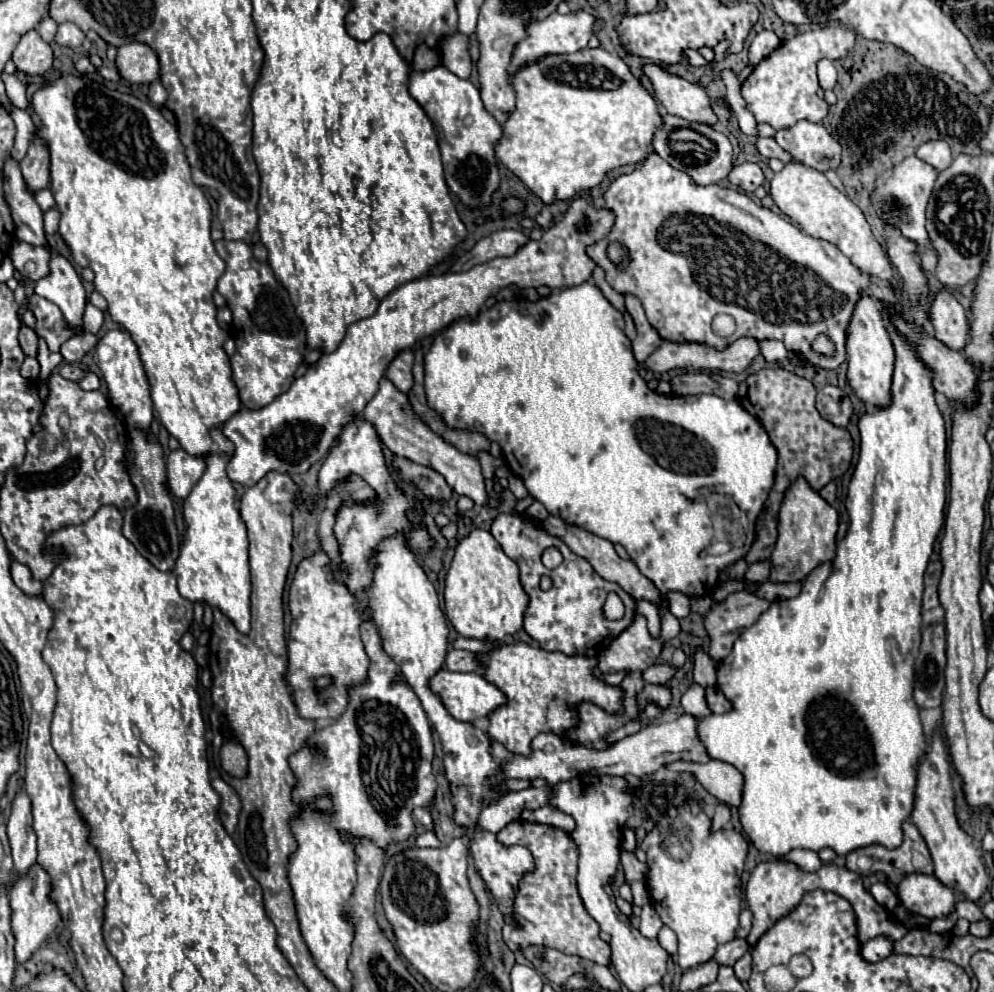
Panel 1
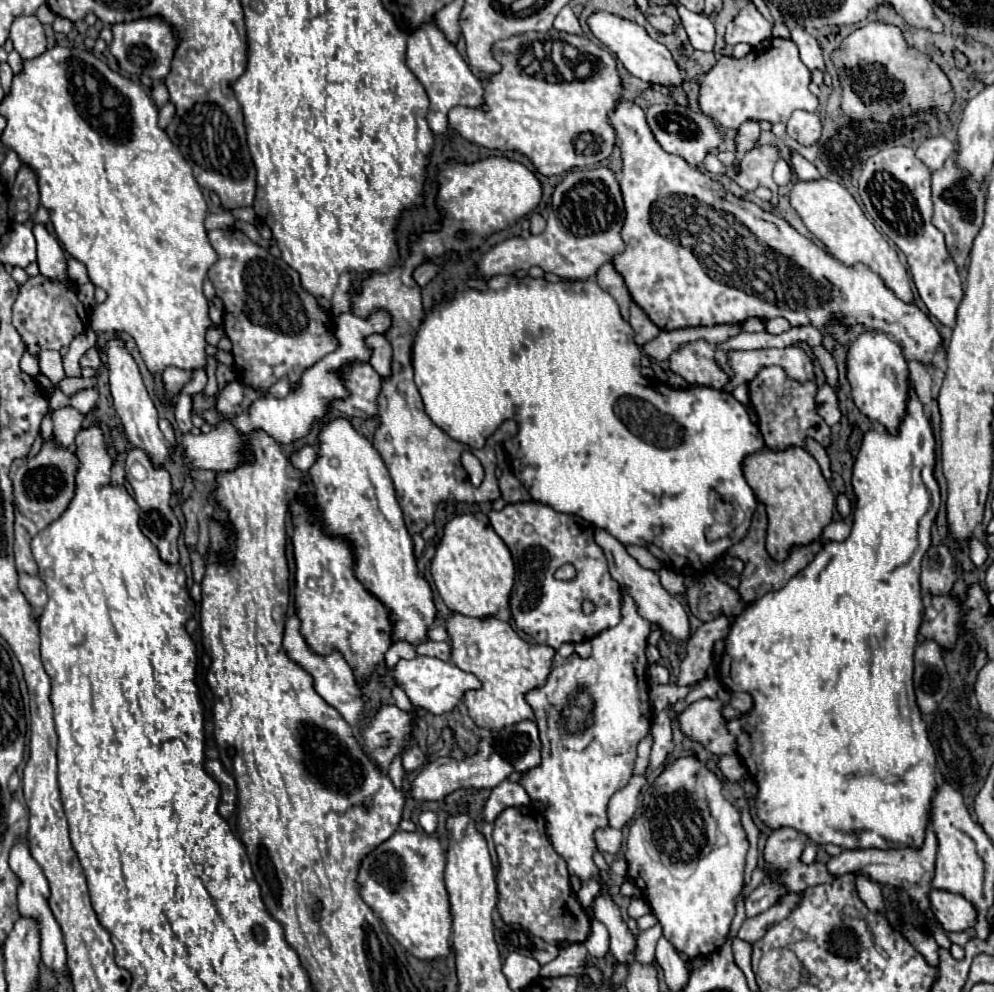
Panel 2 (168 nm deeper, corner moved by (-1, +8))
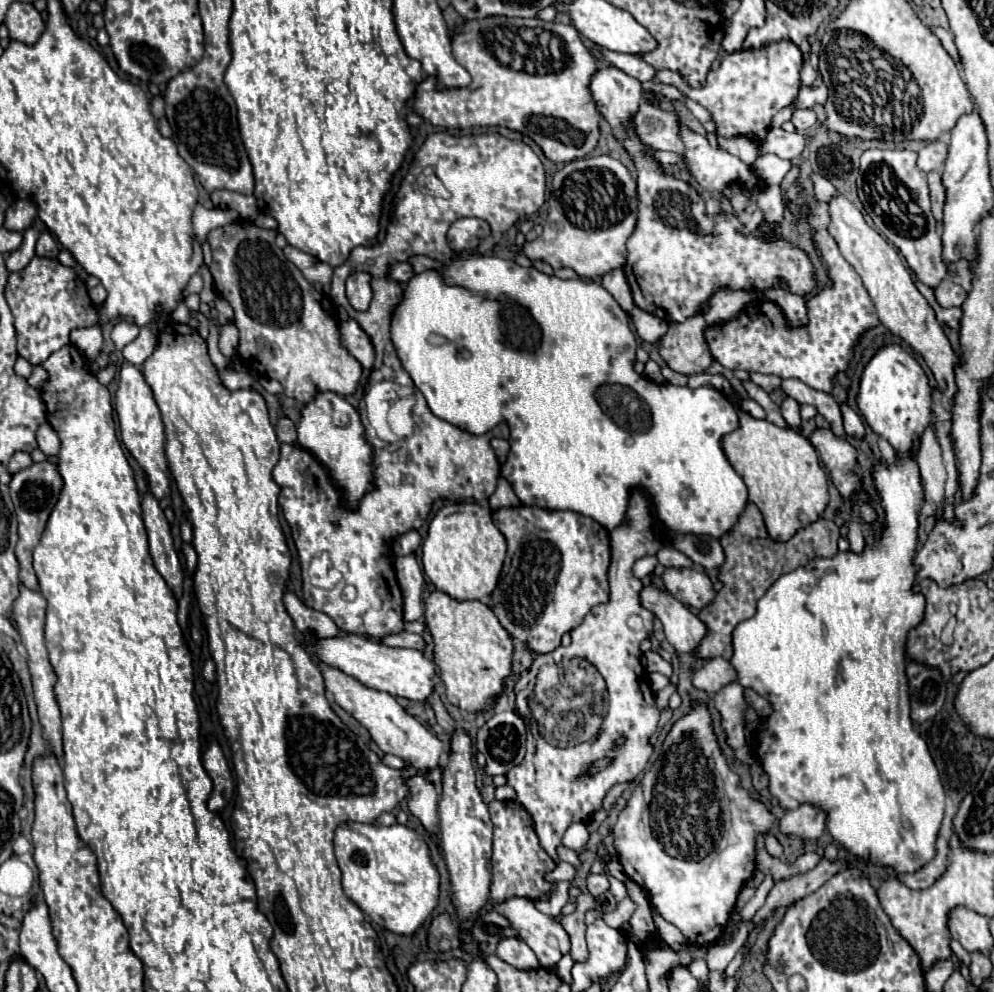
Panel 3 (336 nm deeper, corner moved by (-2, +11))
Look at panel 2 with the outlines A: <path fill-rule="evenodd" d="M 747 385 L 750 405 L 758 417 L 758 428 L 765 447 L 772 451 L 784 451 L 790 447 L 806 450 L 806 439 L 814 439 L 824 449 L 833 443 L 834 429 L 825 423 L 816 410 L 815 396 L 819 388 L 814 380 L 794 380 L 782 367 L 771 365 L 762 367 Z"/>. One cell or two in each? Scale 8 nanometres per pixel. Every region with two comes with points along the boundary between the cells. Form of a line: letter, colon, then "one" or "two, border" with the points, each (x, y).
A: one

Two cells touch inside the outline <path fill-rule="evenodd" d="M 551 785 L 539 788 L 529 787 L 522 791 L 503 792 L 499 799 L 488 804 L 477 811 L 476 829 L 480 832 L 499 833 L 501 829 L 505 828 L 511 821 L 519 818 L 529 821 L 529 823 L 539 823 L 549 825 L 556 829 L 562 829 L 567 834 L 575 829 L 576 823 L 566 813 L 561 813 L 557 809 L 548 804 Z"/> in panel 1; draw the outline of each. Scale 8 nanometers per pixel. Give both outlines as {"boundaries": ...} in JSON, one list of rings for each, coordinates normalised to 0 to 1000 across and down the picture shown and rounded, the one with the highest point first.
{"boundaries":[[[[554,791],[532,793],[525,797],[506,798],[502,805],[480,818],[479,836],[483,839],[502,840],[514,828],[523,825],[528,816],[537,817],[551,810]]],[[[552,810],[546,811],[542,816],[528,816],[525,818],[523,825],[532,828],[532,830],[542,830],[559,836],[565,836],[570,841],[574,840],[579,833],[576,825],[569,820],[564,820],[564,818],[554,814]]]]}

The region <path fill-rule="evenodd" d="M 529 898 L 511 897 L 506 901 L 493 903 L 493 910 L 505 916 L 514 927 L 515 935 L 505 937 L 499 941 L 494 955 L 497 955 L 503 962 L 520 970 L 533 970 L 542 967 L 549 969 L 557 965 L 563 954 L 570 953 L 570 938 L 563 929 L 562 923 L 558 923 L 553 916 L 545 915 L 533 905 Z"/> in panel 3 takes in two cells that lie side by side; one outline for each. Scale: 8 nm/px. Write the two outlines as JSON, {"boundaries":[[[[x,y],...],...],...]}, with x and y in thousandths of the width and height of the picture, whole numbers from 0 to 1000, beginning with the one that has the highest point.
{"boundaries":[[[[514,904],[509,905],[509,908],[496,910],[496,917],[501,918],[501,921],[508,923],[517,934],[525,950],[528,950],[542,968],[543,975],[552,977],[554,974],[560,973],[566,962],[573,961],[574,951],[573,946],[566,936],[565,930],[561,930],[556,923],[548,922],[536,912],[537,909],[532,905]]],[[[520,942],[502,949],[497,963],[523,978],[536,978],[543,975],[542,968],[538,965],[538,960],[528,950],[525,950],[525,947]]]]}

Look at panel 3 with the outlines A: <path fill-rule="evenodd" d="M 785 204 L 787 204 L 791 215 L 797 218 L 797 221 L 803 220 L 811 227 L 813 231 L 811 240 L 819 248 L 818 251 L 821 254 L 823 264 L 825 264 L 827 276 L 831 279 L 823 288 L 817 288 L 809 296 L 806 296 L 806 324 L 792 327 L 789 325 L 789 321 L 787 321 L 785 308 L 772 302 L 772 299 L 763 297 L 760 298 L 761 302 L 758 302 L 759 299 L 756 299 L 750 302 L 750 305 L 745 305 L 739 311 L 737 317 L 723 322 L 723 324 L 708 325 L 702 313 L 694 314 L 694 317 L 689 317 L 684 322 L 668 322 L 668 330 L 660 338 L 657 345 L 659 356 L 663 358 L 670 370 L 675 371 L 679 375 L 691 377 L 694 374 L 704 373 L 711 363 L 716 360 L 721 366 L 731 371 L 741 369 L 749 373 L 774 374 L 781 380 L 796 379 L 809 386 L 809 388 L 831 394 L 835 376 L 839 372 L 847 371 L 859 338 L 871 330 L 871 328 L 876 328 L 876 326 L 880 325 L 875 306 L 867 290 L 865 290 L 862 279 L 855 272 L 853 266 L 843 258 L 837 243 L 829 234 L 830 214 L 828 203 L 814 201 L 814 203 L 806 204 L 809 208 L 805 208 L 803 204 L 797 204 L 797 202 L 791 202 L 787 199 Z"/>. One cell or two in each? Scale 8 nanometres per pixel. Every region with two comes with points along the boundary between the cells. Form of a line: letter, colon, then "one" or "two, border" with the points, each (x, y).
A: two, border (708, 325), (703, 335), (708, 351), (714, 359)

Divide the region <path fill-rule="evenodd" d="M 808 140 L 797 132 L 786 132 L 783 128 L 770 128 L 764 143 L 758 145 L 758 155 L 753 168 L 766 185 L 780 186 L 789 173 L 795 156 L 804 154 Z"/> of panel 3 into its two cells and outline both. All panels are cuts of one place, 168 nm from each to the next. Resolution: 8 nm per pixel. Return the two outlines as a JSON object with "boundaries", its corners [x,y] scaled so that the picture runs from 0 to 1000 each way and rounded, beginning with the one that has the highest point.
{"boundaries":[[[[775,129],[769,144],[763,146],[763,155],[777,154],[785,159],[800,162],[800,157],[809,155],[813,141],[810,137],[802,133],[791,133],[788,129]]],[[[763,155],[758,169],[771,186],[785,188],[790,176],[794,174],[798,162],[785,159],[781,155]]]]}

